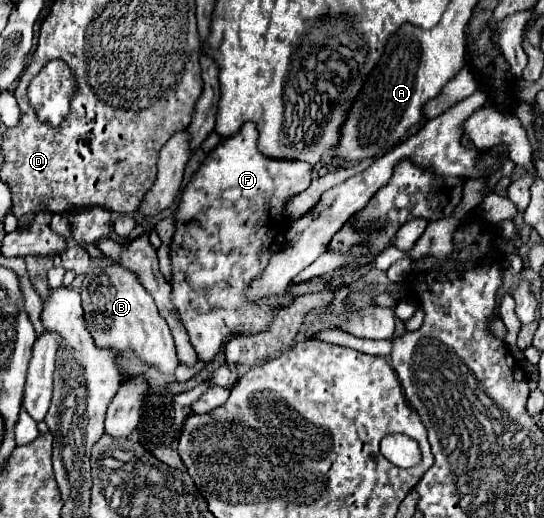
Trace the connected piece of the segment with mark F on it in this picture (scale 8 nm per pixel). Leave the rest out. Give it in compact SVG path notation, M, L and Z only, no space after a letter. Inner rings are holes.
M246 123L234 137L220 141L220 145L206 157L194 179L186 185L180 205L176 209L176 233L172 239L172 301L178 307L180 319L186 325L190 333L190 341L194 351L200 359L212 361L222 343L228 341L234 333L250 335L264 331L278 309L288 307L292 303L288 293L280 293L278 297L264 299L260 303L246 303L244 295L248 291L248 283L262 273L268 259L278 253L282 241L284 241L284 227L286 223L278 223L278 219L284 219L284 203L308 189L310 177L312 177L312 165L300 163L300 161L276 161L264 157L258 147L258 131L254 123ZM272 227L280 227L280 231L274 229L272 239L268 239L268 233Z

